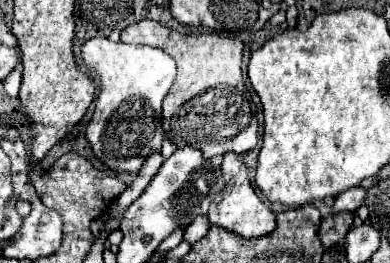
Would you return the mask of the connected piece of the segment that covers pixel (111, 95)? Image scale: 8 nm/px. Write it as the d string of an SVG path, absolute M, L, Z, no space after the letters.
M106 36L86 40L82 58L86 66L100 74L100 92L86 138L104 166L136 174L146 156L162 146L162 102L174 82L176 62L160 48L112 42Z

